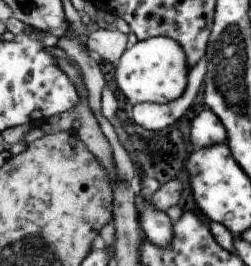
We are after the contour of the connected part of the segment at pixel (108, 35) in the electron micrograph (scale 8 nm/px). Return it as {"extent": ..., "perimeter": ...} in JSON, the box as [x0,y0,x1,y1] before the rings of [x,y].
{"extent":[85,28,128,65],"perimeter":[[[103,28],[94,29],[86,35],[85,46],[88,51],[104,62],[116,65],[126,51],[128,36],[119,30],[110,31]]]}

